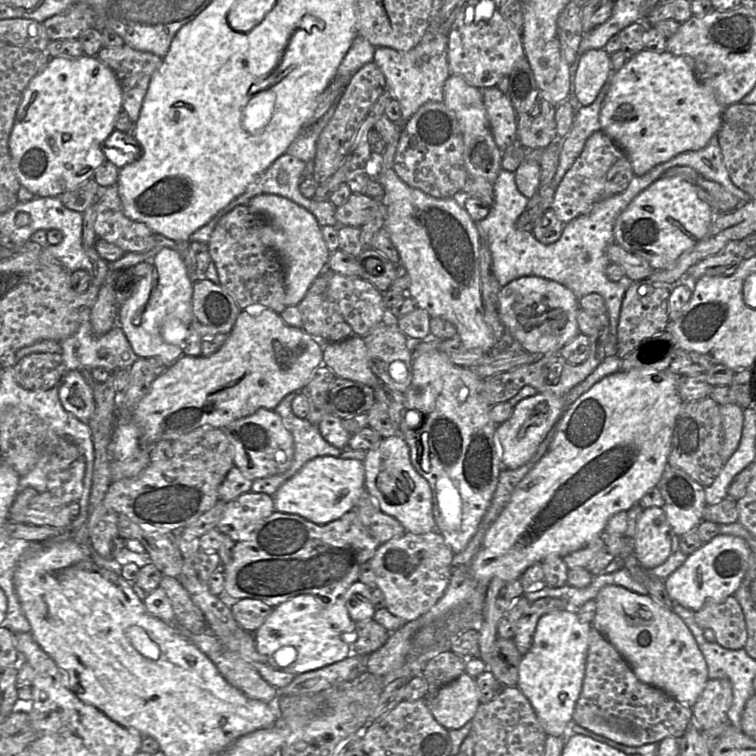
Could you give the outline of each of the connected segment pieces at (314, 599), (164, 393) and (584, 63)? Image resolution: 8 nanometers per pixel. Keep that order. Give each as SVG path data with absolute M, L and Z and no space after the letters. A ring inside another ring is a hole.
M301 594L274 607L264 623L254 632L257 651L265 656L278 670L302 674L341 661L353 654L354 643L344 640L344 634L356 631L342 596L335 602L327 603L319 596ZM285 645L293 646L297 651L295 661L287 666L279 666L276 652Z
M251 305L241 310L219 350L208 356L182 355L153 380L147 394L129 412L129 417L141 430L142 448L151 448L160 440L173 442L205 425L223 429L260 408L274 410L286 395L300 391L322 364L323 346L316 338L302 328L287 325L280 314L273 310L261 305Z
M603 49L586 51L579 60L574 92L583 106L592 104L612 73L610 55Z

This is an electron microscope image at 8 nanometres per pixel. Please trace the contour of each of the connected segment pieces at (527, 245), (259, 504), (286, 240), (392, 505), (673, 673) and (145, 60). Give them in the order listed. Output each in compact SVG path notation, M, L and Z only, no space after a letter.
M717 134L700 150L680 153L670 160L654 166L642 176L634 175L625 190L596 203L589 213L566 224L559 240L553 244L544 245L535 238L532 232L516 227L516 221L526 209L529 199L518 190L515 172L509 172L502 168L497 180L492 184L494 203L490 207L488 215L477 222L480 231L480 246L481 241L485 241L489 247L493 273L500 287L523 276L538 276L562 284L570 289L578 300L590 293L600 294L605 300L610 322L605 355L606 357L617 355L617 326L628 283L627 281L614 282L608 278L606 269L610 261L606 250L614 241L614 225L618 216L640 192L674 166L690 166L705 178L722 185L742 203L751 200L751 197L731 180L723 160Z
M249 491L227 502L216 528L238 542L250 528L274 512L272 496Z
M260 194L248 206L264 216L266 224L260 230L260 239L278 256L284 272L285 305L298 305L314 280L327 269L330 252L315 216L302 206L282 196Z
M401 435L383 438L376 447L367 450L363 464L365 489L376 499L383 513L397 519L407 532L424 534L436 531L431 487L412 465L409 446Z
M621 586L603 587L595 601L597 609L592 626L623 656L638 680L692 708L708 681L708 668L683 620L649 595L641 595Z
M127 44L103 46L96 56L115 74L122 89L122 110L132 122L137 122L150 80L162 64L162 58Z

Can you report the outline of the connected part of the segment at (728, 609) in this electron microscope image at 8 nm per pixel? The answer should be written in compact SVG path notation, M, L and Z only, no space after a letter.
M732 595L720 604L709 604L694 613L701 629L711 629L716 643L729 650L744 648L747 629L744 613Z

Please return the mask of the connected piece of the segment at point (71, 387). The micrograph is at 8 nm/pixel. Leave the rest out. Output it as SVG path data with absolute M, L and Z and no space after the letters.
M78 370L68 371L59 389L59 400L63 408L82 422L87 423L95 410L93 391Z

